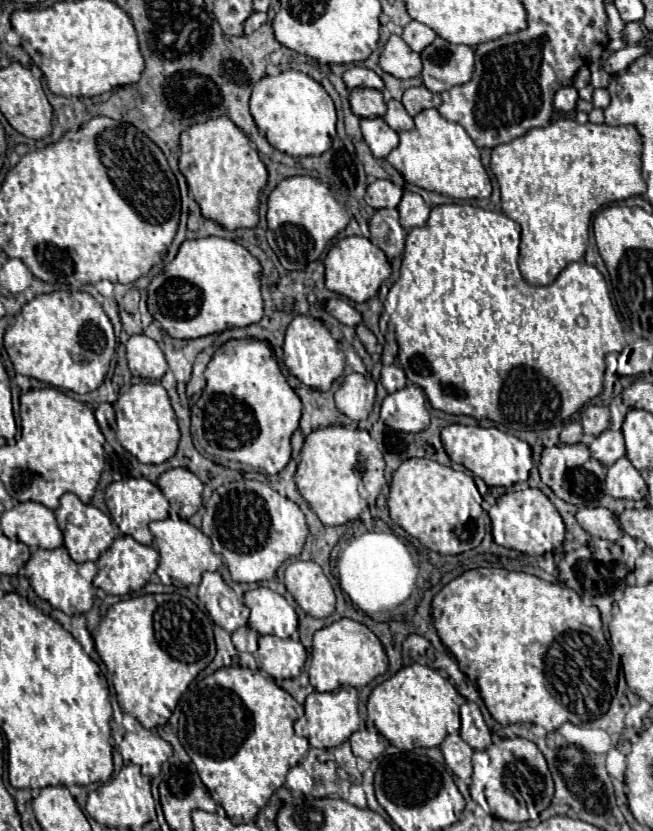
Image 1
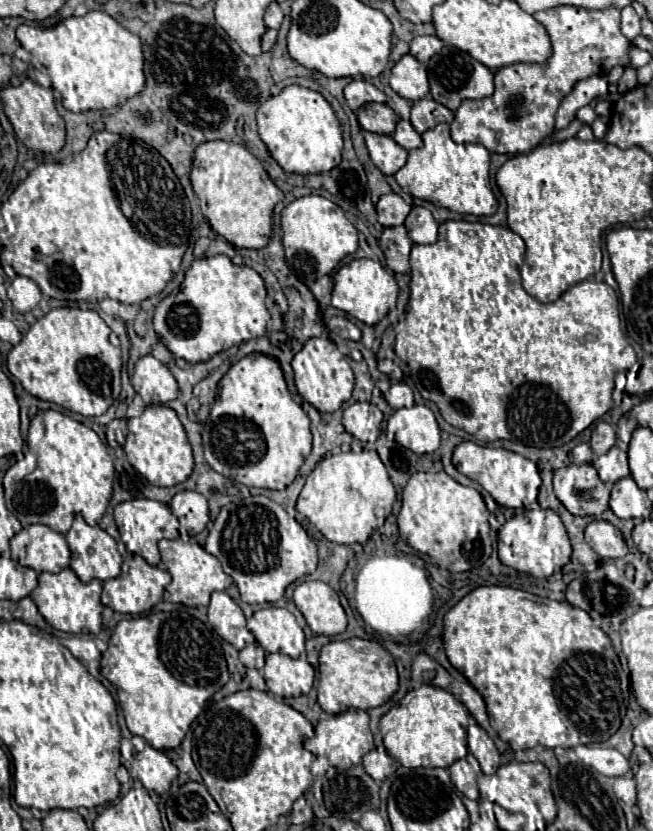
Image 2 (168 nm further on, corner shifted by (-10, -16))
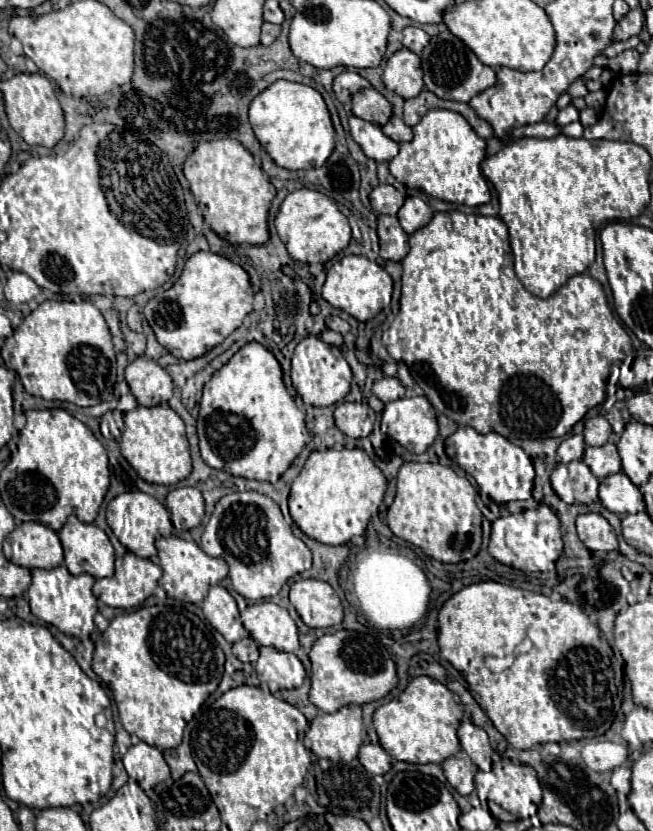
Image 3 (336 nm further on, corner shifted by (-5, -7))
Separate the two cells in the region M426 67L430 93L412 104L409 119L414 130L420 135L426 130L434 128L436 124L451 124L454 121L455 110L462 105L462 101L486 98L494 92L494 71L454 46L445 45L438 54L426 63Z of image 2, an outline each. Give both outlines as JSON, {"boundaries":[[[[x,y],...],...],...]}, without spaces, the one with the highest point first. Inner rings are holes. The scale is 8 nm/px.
{"boundaries":[[[[445,45],[426,63],[426,67],[430,85],[429,95],[432,95],[433,100],[438,104],[446,106],[452,112],[455,112],[464,100],[486,98],[494,92],[494,71],[454,46]]],[[[426,95],[412,104],[409,122],[413,124],[414,130],[421,135],[426,130],[434,128],[436,124],[451,124],[454,121],[454,114],[455,112],[433,100],[432,95]]]]}

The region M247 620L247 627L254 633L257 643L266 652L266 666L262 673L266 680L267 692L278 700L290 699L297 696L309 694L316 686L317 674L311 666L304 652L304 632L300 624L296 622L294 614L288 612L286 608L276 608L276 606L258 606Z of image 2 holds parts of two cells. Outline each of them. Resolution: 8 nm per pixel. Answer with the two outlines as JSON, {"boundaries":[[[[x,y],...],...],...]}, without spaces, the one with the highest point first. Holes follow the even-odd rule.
{"boundaries":[[[[258,606],[247,620],[257,643],[266,653],[280,653],[298,659],[304,656],[304,632],[294,614],[286,608]]],[[[266,653],[262,673],[267,692],[278,700],[309,694],[316,686],[317,674],[306,657],[290,658],[285,654]]]]}

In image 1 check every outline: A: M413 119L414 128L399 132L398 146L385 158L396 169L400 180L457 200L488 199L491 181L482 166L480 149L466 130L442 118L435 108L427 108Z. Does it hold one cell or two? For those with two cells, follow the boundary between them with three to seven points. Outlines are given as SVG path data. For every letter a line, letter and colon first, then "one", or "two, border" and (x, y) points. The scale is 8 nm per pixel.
A: one

